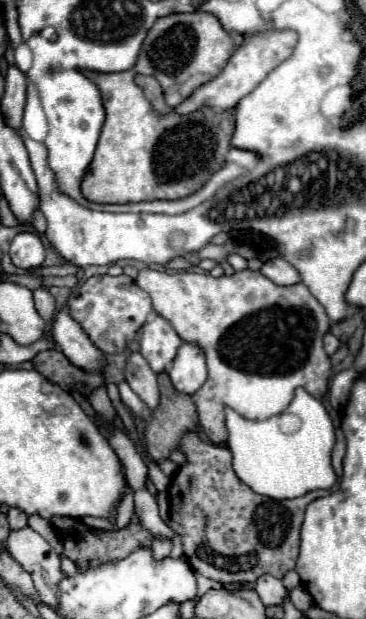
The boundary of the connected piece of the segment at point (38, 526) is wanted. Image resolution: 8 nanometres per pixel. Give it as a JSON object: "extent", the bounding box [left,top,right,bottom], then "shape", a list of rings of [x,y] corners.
{"extent":[29,515,63,553],"shape":[[[31,515],[31,517],[29,517],[29,525],[31,525],[43,539],[47,539],[47,543],[51,543],[51,547],[53,547],[57,553],[63,553],[63,543],[59,541],[57,533],[53,533],[55,529],[53,529],[53,525],[51,525],[49,519],[43,519],[43,517],[39,517],[39,515]]]}

